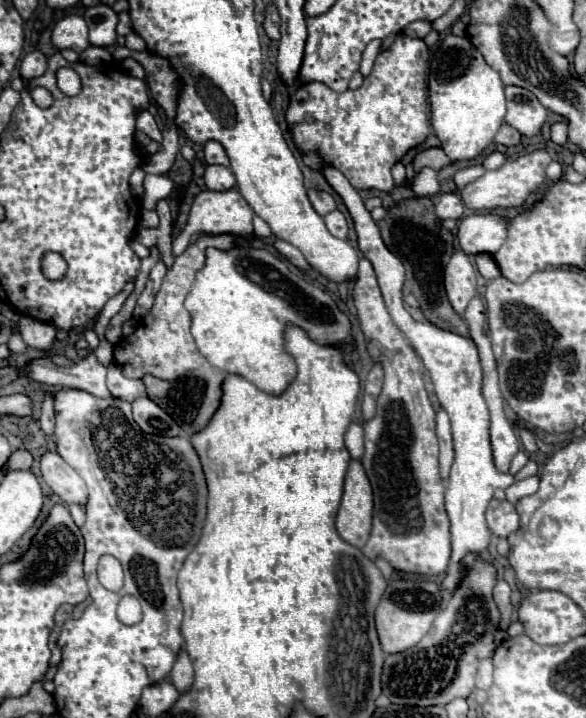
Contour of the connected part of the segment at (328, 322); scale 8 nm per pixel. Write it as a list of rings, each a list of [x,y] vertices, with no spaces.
[[[237,244],[231,250],[207,248],[205,266],[195,274],[193,286],[185,298],[185,308],[191,314],[191,334],[205,360],[223,372],[237,372],[239,376],[245,376],[263,392],[283,392],[285,384],[289,384],[295,376],[295,364],[289,356],[285,356],[283,330],[287,322],[301,324],[301,328],[305,328],[319,344],[337,344],[345,354],[353,350],[349,318],[337,308],[333,298],[325,290],[293,274],[285,262],[265,248],[245,244]]]

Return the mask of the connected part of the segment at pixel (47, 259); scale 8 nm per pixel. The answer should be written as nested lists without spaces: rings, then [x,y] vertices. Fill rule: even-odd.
[[[45,252],[41,258],[41,268],[43,268],[43,276],[47,280],[61,280],[67,272],[67,262],[57,252]]]

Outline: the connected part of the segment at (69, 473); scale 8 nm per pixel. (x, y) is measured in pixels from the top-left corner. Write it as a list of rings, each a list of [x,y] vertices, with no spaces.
[[[57,452],[41,456],[41,476],[65,504],[85,504],[87,486],[83,478]]]

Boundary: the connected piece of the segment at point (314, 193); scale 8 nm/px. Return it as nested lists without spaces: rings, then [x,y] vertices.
[[[309,190],[309,200],[311,200],[313,208],[317,210],[317,214],[321,214],[321,216],[325,216],[337,208],[335,198],[327,192],[321,192],[321,190]]]

